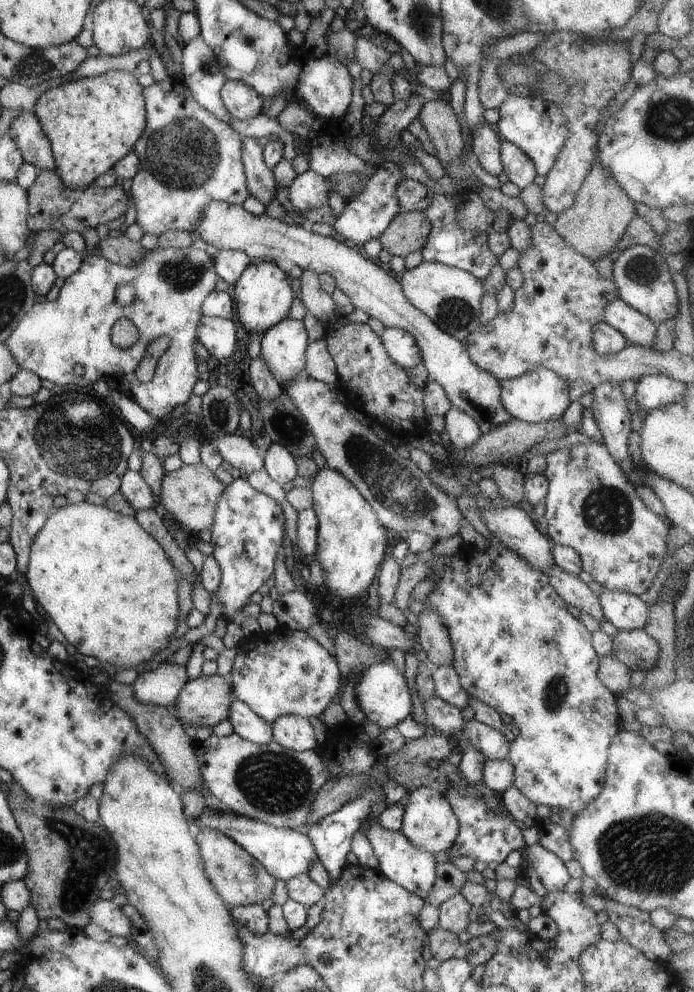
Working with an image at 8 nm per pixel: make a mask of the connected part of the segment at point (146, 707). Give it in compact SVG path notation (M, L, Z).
M111 681L107 685L111 699L114 704L130 713L133 716L134 722L137 724L138 730L142 736L150 743L150 746L157 752L161 758L164 768L166 769L166 776L172 785L181 790L188 788L202 788L203 778L201 770L199 769L199 762L195 755L196 743L186 735L183 724L178 716L172 710L162 705L153 705L139 701L134 694L133 686L131 684Z

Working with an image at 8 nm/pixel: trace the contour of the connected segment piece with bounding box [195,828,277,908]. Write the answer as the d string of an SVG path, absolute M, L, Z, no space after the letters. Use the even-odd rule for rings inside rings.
M195 828L195 832L204 868L216 892L230 908L261 905L266 898L271 898L277 880L258 860L220 831Z

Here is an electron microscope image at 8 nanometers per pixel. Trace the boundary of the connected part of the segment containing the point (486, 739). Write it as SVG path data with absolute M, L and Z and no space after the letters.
M471 720L464 721L464 732L453 737L458 740L467 738L487 759L506 759L511 742L499 731L487 724Z

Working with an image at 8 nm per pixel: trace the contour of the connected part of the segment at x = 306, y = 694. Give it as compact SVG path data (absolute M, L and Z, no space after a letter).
M281 625L272 635L259 634L243 638L237 646L228 680L231 683L231 698L247 704L260 718L272 724L277 718L286 715L300 715L307 719L320 716L335 699L340 671L335 656L323 649L317 640L304 631L290 632L285 625Z

